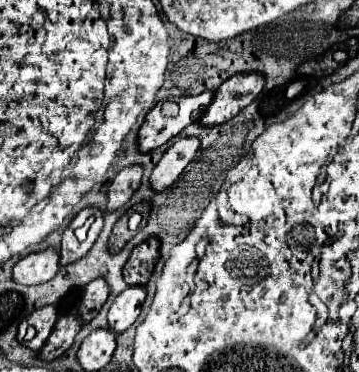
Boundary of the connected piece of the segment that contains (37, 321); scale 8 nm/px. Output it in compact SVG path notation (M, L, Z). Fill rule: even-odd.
M49 305L49 307L37 309L35 313L27 315L27 317L19 323L17 341L19 341L21 345L33 349L33 351L39 351L39 349L45 345L45 341L47 341L51 329L53 329L53 325L55 325L55 321L57 321L57 309L55 309L55 305ZM29 325L37 329L37 337L35 337L31 343L25 341L25 333L27 333L27 327L29 327Z

